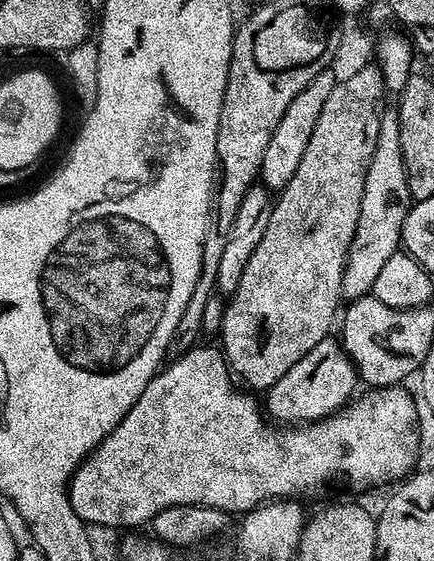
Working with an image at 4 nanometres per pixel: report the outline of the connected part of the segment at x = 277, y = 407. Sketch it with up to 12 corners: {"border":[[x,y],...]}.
{"border":[[342,341],[309,348],[265,391],[279,424],[319,422],[360,382]]}

